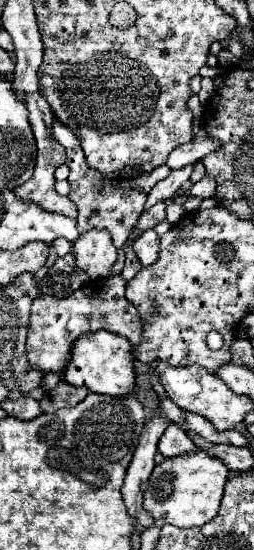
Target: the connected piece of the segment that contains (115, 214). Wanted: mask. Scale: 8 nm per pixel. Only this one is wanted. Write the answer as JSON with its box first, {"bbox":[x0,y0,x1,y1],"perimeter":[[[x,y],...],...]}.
{"bbox":[53,122,145,248],"perimeter":[[[61,122],[53,124],[53,136],[55,140],[67,150],[67,166],[69,166],[69,178],[67,182],[71,184],[71,192],[69,198],[77,204],[77,230],[83,234],[87,230],[99,228],[99,230],[109,230],[113,244],[117,248],[123,248],[123,244],[127,242],[127,236],[131,234],[135,222],[139,220],[139,214],[143,212],[143,202],[145,202],[145,194],[141,188],[119,188],[117,184],[123,180],[133,180],[137,176],[141,176],[139,170],[127,168],[123,174],[101,174],[93,168],[87,166],[85,162],[85,154],[79,146],[79,140],[71,134],[71,130],[67,130],[67,126],[63,126]]]}

